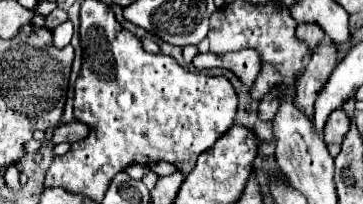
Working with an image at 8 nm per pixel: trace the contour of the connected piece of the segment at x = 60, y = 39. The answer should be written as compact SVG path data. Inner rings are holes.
M64 21L62 25L58 25L52 31L52 35L54 35L54 45L56 47L66 47L70 43L70 39L72 39L72 23Z

